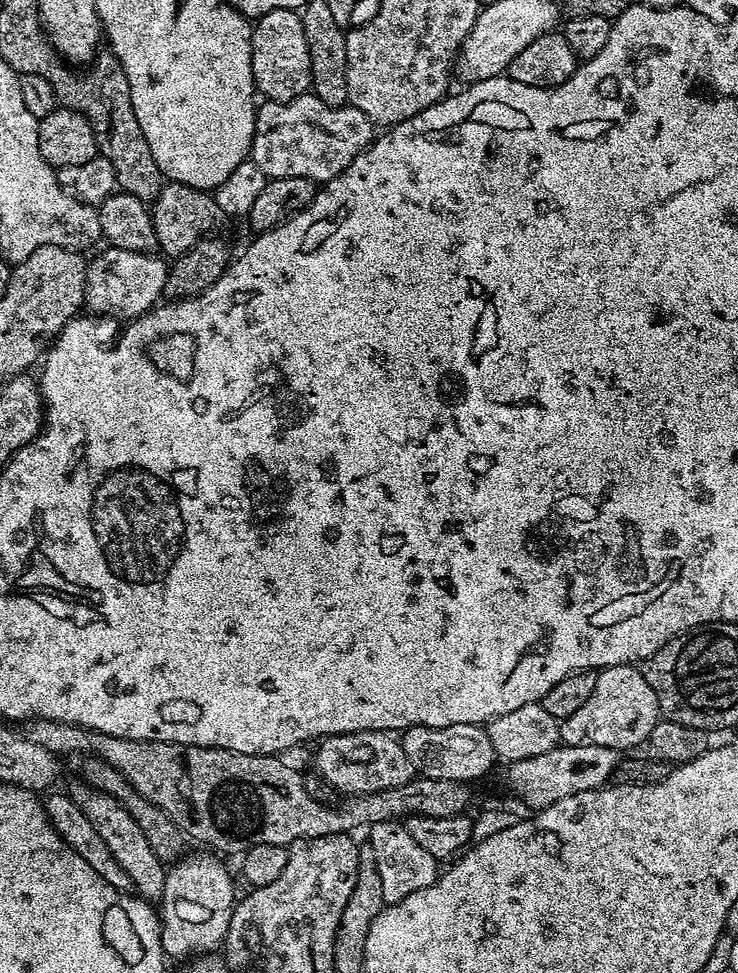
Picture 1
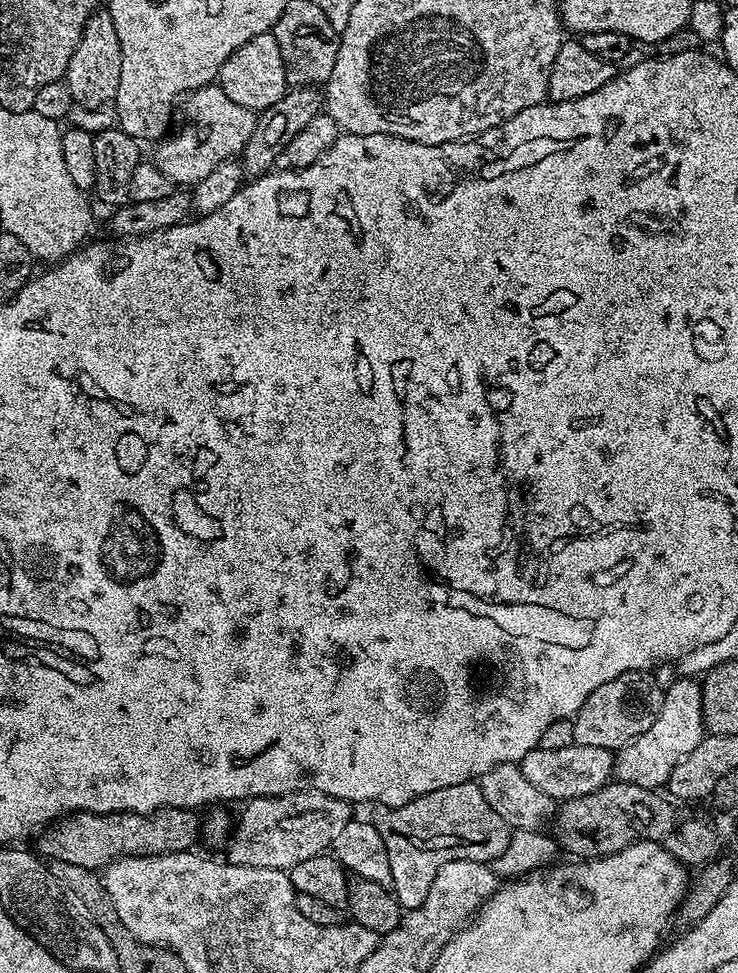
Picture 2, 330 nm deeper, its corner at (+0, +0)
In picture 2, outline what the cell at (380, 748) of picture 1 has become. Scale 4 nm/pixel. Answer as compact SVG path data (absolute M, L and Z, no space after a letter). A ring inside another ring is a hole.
M287 792L285 796L259 796L247 801L226 845L227 859L248 867L291 870L306 858L327 853L342 826L354 819L353 805L321 792Z

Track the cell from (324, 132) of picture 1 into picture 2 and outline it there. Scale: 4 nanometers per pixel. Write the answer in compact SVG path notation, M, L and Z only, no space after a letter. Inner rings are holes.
M215 83L197 92L189 92L183 104L184 125L155 145L154 163L158 170L162 170L162 174L172 179L173 185L195 186L203 182L206 174L214 174L222 162L243 153L246 142L250 142L250 134L254 134L257 113L226 98L224 91Z

